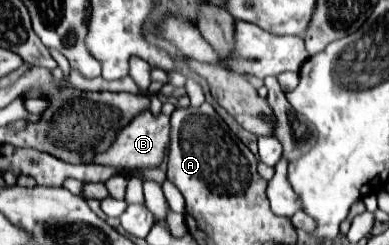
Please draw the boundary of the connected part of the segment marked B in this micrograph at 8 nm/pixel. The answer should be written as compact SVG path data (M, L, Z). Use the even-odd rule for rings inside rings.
M147 110L147 112L139 114L137 118L133 118L133 122L119 134L117 142L113 142L113 146L107 152L95 156L95 162L97 164L111 164L119 170L119 174L125 174L125 172L129 174L139 168L159 166L165 158L167 146L169 146L169 118L163 114L153 116Z

